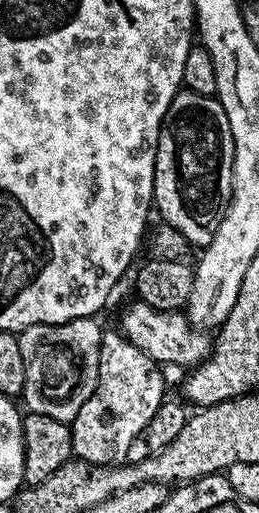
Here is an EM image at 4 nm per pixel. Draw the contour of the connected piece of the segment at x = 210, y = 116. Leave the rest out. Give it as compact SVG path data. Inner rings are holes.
M180 89L173 97L173 101L169 105L169 109L163 118L163 127L159 131L159 140L155 146L155 194L153 196L153 207L157 212L158 218L164 223L173 225L173 229L177 229L177 233L181 233L181 237L188 244L197 245L196 248L202 249L212 243L215 231L220 225L220 221L224 217L224 211L232 195L233 181L233 133L229 133L229 117L225 117L225 109L220 105L215 95L202 95L201 93L193 93L186 89Z

